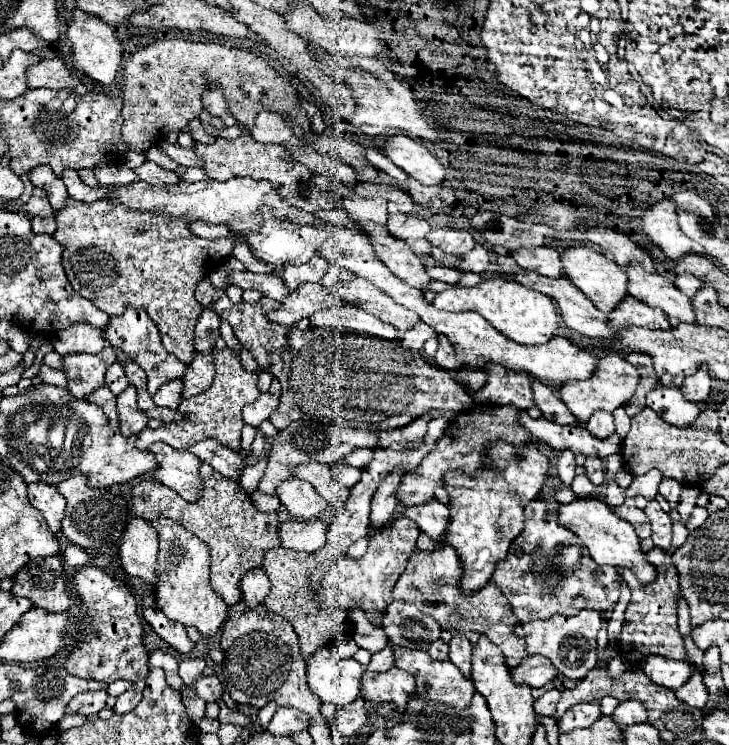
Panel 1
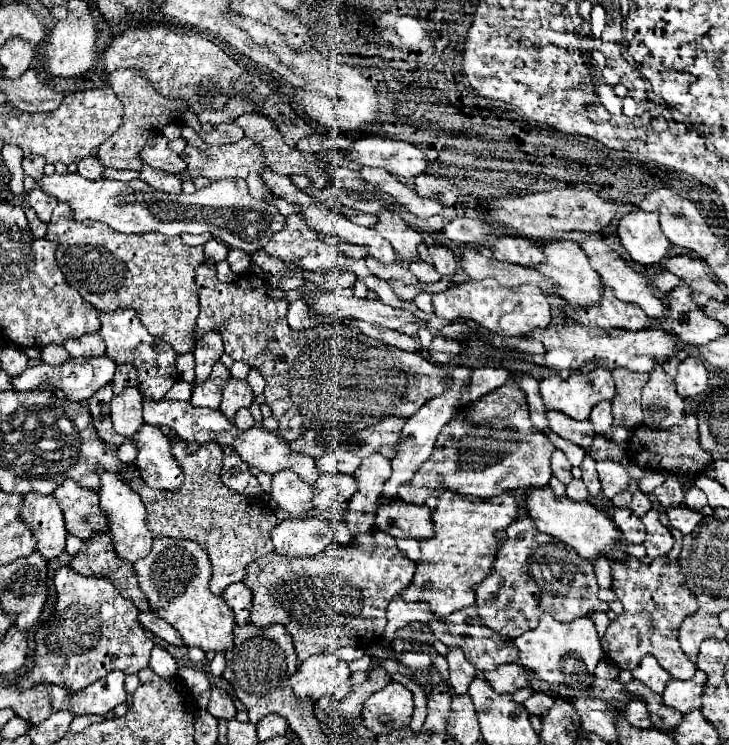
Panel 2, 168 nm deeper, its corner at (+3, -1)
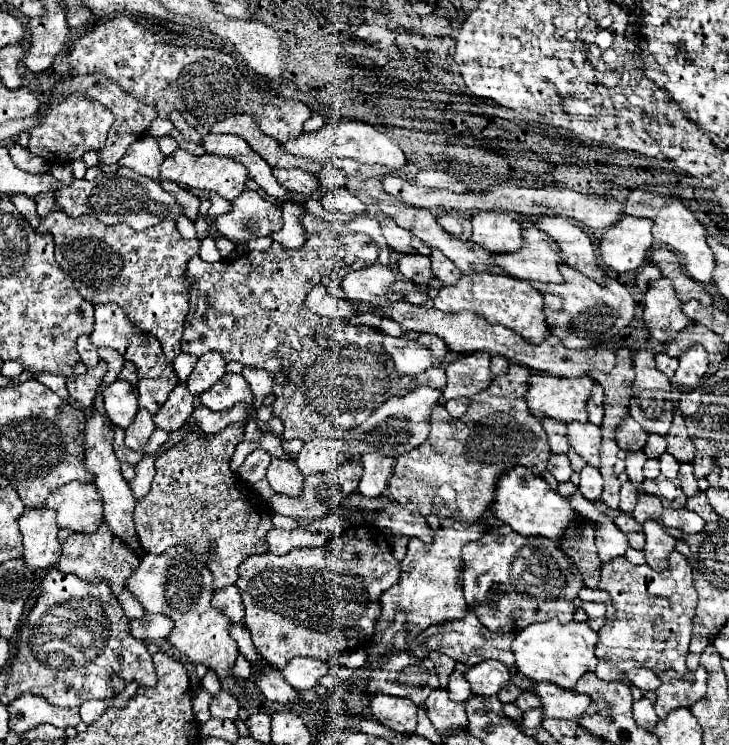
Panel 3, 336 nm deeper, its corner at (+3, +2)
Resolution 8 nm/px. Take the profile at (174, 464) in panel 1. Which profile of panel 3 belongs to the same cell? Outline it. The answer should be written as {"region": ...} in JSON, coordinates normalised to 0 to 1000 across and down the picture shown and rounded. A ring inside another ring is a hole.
{"region":[[[191,550],[185,564],[180,566],[180,572],[171,574],[171,599],[180,604],[196,604],[196,599],[202,596],[204,585],[210,583],[213,569],[210,569],[210,558],[202,550]]]}

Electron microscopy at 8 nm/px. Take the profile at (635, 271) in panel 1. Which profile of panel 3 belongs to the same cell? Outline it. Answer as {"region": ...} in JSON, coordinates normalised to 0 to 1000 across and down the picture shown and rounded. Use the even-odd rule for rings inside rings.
{"region":[[[753,290],[723,293],[723,298],[728,298],[764,325],[767,344],[778,357],[822,381],[827,379],[827,373],[833,373],[833,368],[816,354],[813,338],[819,338],[819,333],[811,325],[811,317],[794,309],[794,303],[789,303],[778,293],[753,293]]]}

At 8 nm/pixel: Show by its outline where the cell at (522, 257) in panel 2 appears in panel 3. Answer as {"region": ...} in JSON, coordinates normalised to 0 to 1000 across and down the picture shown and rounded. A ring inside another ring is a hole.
{"region":[[[652,285],[646,290],[649,314],[643,325],[671,338],[704,338],[717,328],[715,301],[693,285]]]}

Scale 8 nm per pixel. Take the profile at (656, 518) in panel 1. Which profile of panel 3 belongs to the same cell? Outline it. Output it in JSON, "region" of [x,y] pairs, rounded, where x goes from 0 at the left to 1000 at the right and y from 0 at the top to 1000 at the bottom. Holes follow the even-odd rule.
{"region":[[[888,698],[882,703],[882,714],[885,714],[885,749],[888,757],[896,765],[915,765],[918,762],[918,746],[920,741],[929,738],[929,725],[923,719],[918,719],[904,701]]]}

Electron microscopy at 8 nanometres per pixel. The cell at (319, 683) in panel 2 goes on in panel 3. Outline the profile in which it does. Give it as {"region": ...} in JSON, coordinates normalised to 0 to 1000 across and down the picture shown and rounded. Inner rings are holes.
{"region":[[[402,883],[388,899],[388,910],[407,926],[424,926],[438,918],[438,910],[451,902],[451,891],[435,883]]]}

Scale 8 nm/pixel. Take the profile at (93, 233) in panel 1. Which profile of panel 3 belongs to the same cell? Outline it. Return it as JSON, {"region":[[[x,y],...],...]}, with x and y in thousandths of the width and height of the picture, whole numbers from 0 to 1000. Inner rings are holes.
{"region":[[[70,285],[56,293],[51,311],[73,314],[75,346],[119,405],[158,405],[180,432],[221,459],[229,486],[243,481],[259,408],[259,373],[254,370],[254,360],[273,341],[276,325],[270,319],[251,322],[240,295],[224,295],[207,303],[207,309],[185,311],[169,301],[147,303],[125,290],[97,293],[86,285]]]}

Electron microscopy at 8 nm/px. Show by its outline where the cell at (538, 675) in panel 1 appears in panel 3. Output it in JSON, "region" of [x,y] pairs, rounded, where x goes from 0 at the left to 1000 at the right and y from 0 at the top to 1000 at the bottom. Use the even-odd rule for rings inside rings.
{"region":[[[657,889],[638,902],[646,929],[652,934],[679,934],[698,918],[698,899],[687,889]]]}

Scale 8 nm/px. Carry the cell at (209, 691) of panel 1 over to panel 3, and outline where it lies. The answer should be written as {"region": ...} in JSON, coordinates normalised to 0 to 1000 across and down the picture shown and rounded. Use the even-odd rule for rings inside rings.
{"region":[[[309,926],[295,932],[292,940],[289,940],[289,961],[300,964],[300,966],[322,966],[325,953],[328,953],[325,940]]]}

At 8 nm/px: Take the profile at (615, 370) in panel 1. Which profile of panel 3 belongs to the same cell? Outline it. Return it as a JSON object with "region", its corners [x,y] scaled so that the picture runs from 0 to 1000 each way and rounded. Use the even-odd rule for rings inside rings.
{"region":[[[728,502],[728,513],[726,523],[720,529],[723,534],[723,548],[728,548],[728,556],[734,556],[734,561],[745,564],[745,561],[759,561],[767,566],[805,566],[805,553],[802,553],[802,542],[805,534],[811,529],[813,521],[813,510],[808,505],[800,507],[761,507],[756,502]]]}

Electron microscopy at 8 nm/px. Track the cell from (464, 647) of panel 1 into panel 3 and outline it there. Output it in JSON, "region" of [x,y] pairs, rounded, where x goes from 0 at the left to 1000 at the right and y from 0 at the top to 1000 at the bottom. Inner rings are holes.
{"region":[[[619,902],[616,907],[616,921],[613,921],[616,937],[621,942],[641,942],[641,937],[646,937],[646,926],[643,926],[643,915],[638,913],[638,907],[632,902]]]}

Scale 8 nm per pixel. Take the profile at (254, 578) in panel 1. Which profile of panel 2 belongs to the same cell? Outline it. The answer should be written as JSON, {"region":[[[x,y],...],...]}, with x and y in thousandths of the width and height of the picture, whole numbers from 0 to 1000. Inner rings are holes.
{"region":[[[320,783],[306,793],[303,801],[320,817],[322,836],[336,839],[344,823],[344,791],[336,791],[336,783]]]}

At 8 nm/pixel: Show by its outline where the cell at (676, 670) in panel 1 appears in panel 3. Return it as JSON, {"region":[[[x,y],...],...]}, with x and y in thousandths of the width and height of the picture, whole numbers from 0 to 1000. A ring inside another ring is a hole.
{"region":[[[871,897],[871,899],[863,899],[857,905],[866,915],[866,921],[874,921],[877,926],[901,926],[904,923],[904,910],[896,899],[885,899],[885,897]]]}

